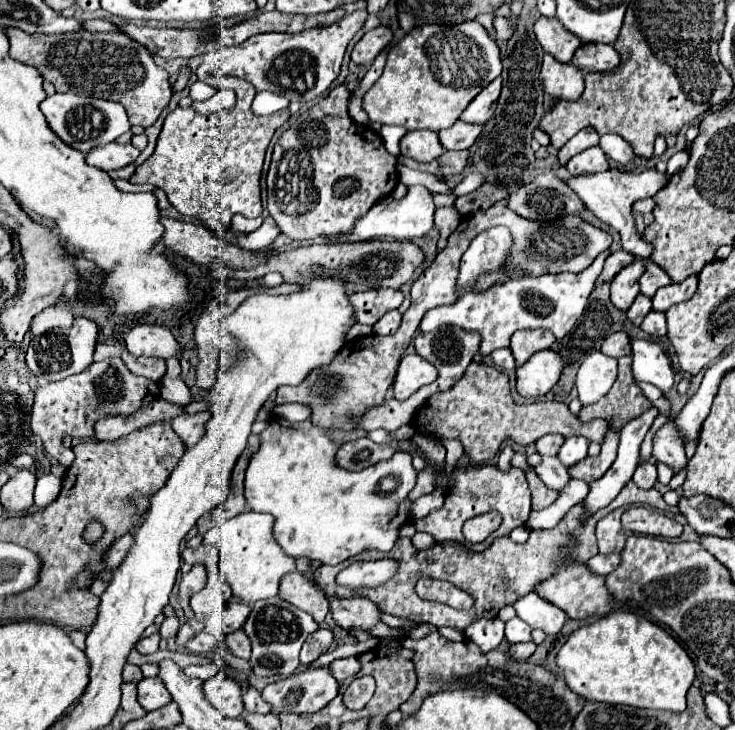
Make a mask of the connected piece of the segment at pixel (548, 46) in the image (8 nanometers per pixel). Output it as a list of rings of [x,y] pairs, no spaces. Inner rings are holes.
[[[541,16],[535,22],[535,36],[543,50],[559,62],[569,62],[575,50],[581,46],[581,40],[569,30],[565,30],[557,18]]]

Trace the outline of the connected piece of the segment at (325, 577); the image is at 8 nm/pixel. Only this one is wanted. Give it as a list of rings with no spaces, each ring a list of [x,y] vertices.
[[[343,562],[341,566],[319,566],[313,572],[313,580],[329,594],[329,596],[337,596],[337,598],[351,598],[353,592],[343,588],[343,586],[335,586],[335,576],[341,568],[345,568],[347,562]]]

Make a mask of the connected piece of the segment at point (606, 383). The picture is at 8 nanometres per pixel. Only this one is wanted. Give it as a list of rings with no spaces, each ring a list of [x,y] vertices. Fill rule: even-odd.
[[[601,350],[589,352],[577,372],[577,388],[581,404],[593,404],[603,398],[617,376],[617,360],[605,356]]]

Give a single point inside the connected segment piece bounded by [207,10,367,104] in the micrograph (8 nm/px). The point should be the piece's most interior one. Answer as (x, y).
(301, 66)

